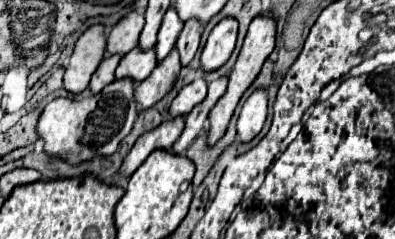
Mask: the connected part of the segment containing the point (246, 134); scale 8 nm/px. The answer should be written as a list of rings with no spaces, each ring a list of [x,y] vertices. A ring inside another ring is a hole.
[[[258,89],[248,97],[248,101],[244,103],[244,107],[240,111],[240,117],[236,123],[236,141],[238,143],[248,143],[262,131],[262,125],[266,121],[266,111],[268,111],[266,91]]]

